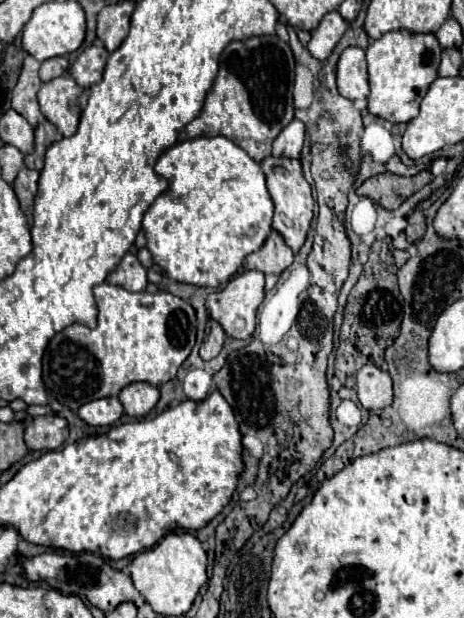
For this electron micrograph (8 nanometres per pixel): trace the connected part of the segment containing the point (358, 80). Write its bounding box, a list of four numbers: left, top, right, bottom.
[337,46,369,100]

